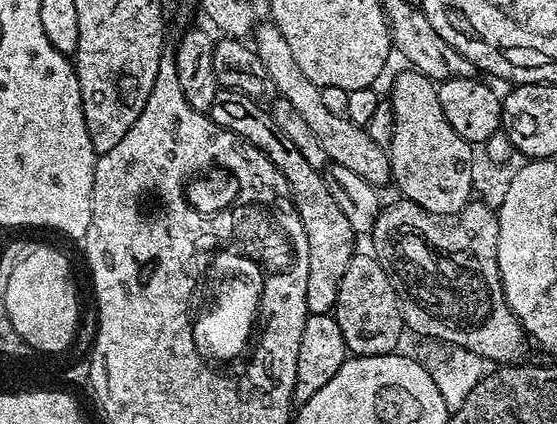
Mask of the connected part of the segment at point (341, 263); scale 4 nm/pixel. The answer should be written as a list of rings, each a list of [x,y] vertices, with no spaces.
[[[219,87],[216,98],[212,98],[212,106],[208,115],[210,120],[216,122],[220,127],[227,128],[228,131],[235,132],[238,136],[245,136],[250,143],[255,144],[274,163],[276,170],[280,170],[280,174],[284,174],[294,199],[294,205],[300,214],[300,222],[304,222],[304,234],[308,234],[310,261],[308,262],[307,313],[311,316],[333,313],[336,294],[340,290],[340,278],[344,278],[344,270],[348,270],[348,262],[356,254],[356,248],[354,248],[356,233],[351,223],[348,222],[348,218],[340,210],[340,206],[337,205],[336,199],[329,192],[325,175],[306,161],[304,154],[300,154],[298,147],[292,143],[292,138],[288,138],[288,134],[278,130],[278,127],[274,125],[273,115],[267,109],[265,112],[260,105],[262,104],[257,99],[250,97],[246,93],[238,92],[230,87]]]

